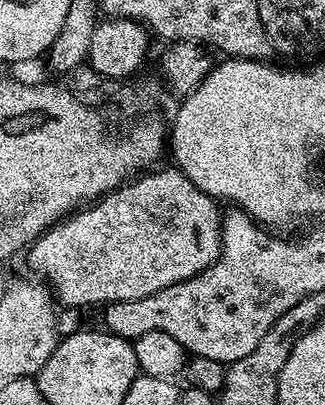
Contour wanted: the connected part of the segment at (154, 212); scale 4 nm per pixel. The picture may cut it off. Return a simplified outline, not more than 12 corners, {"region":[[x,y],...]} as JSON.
{"region":[[148,171],[27,246],[61,306],[141,301],[220,257],[221,210]]}

